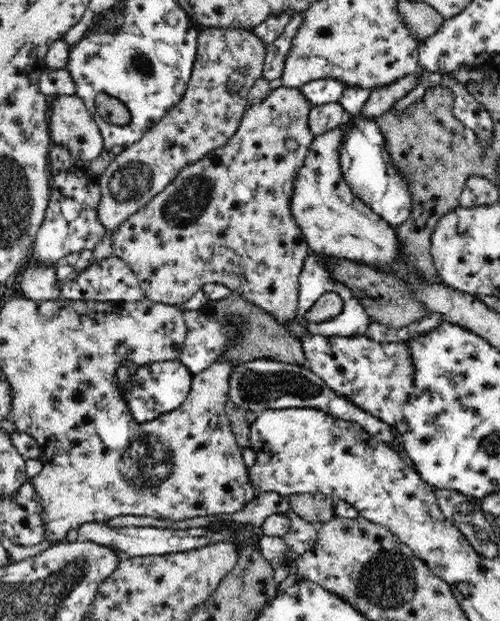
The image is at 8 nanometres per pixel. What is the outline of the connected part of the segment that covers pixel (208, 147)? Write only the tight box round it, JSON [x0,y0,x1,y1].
[97,28,266,231]

